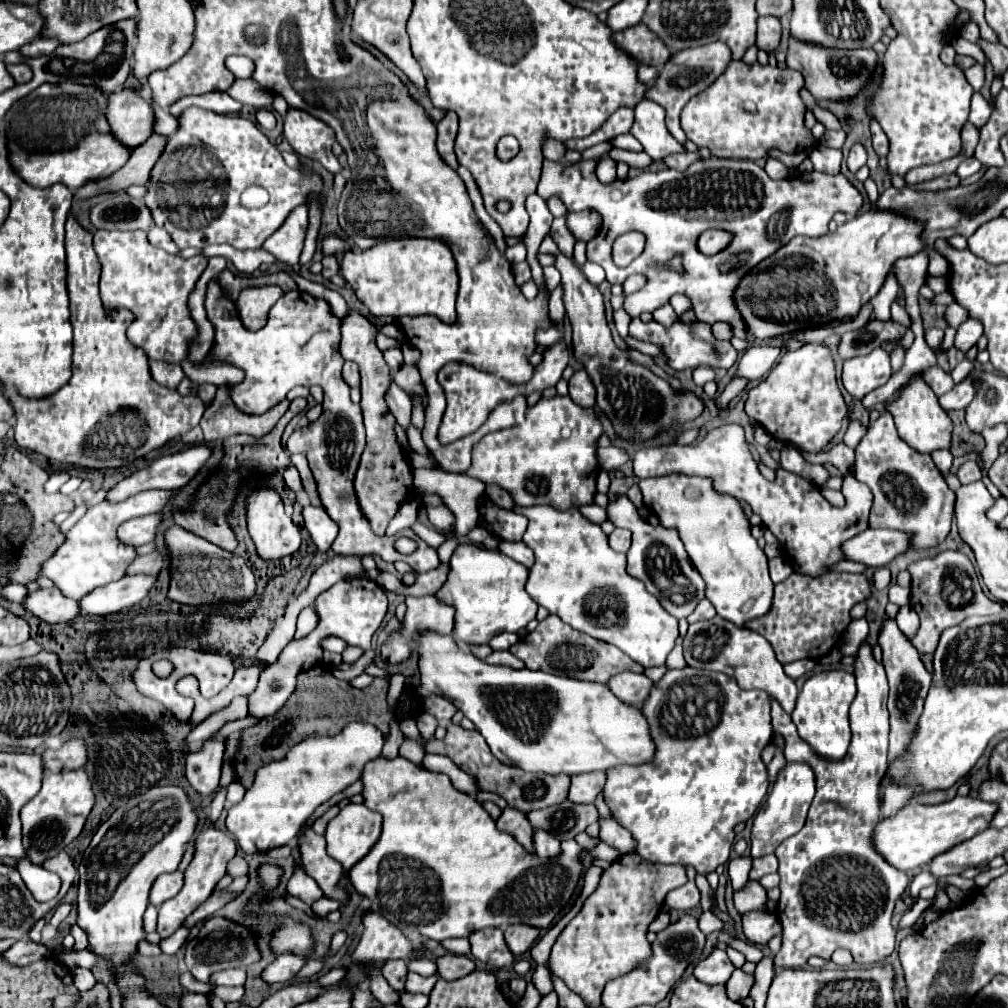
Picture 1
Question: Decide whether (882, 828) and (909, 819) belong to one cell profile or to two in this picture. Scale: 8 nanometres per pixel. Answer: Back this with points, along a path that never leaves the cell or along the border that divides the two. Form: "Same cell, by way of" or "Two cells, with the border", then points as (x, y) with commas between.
Same cell, by way of (895, 825)

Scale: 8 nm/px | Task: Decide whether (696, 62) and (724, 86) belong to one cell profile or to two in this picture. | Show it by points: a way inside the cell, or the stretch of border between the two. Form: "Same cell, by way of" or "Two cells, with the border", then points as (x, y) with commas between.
Two cells, with the border (686, 106), (694, 96), (706, 91), (706, 88), (711, 87), (722, 74), (725, 74), (733, 61)

